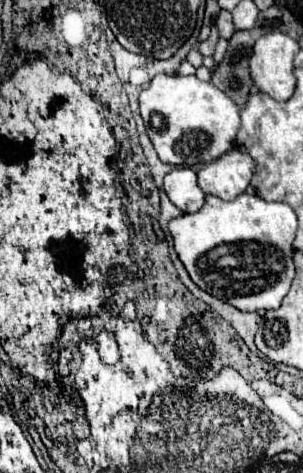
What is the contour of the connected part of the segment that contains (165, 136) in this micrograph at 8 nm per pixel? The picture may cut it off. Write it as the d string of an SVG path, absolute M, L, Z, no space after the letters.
M154 76L140 94L140 112L158 158L174 166L216 160L234 146L240 130L238 106L212 82L202 82L196 76Z

